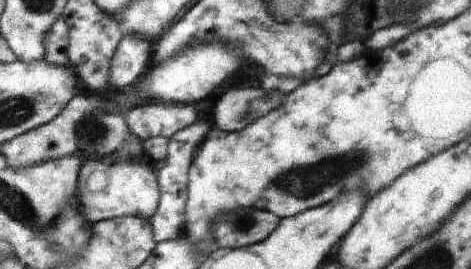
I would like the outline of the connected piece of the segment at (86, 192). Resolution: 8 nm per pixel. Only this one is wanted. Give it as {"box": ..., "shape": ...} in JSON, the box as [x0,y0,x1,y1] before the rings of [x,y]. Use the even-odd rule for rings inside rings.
{"box":[78,155,159,226],"shape":[[[117,155],[85,159],[78,183],[80,214],[93,226],[102,220],[126,216],[150,219],[157,210],[159,200],[157,172],[150,165],[146,160],[126,162]]]}

